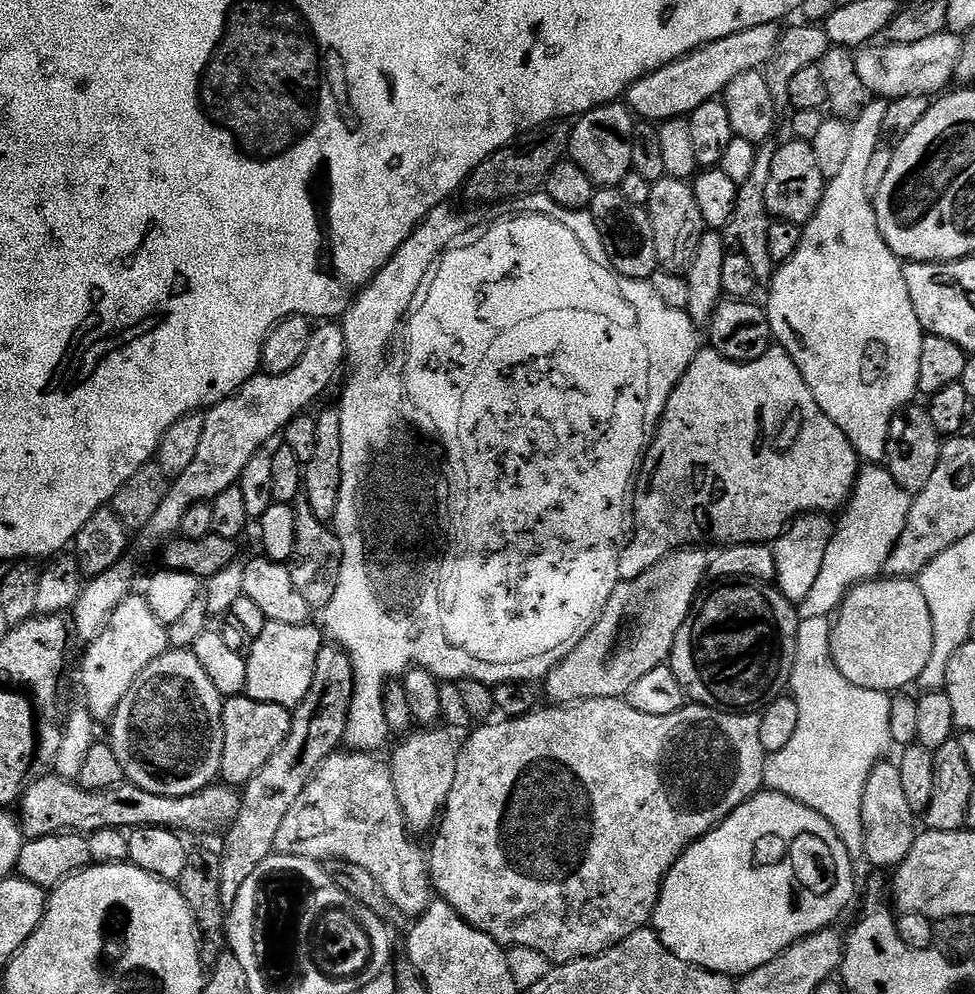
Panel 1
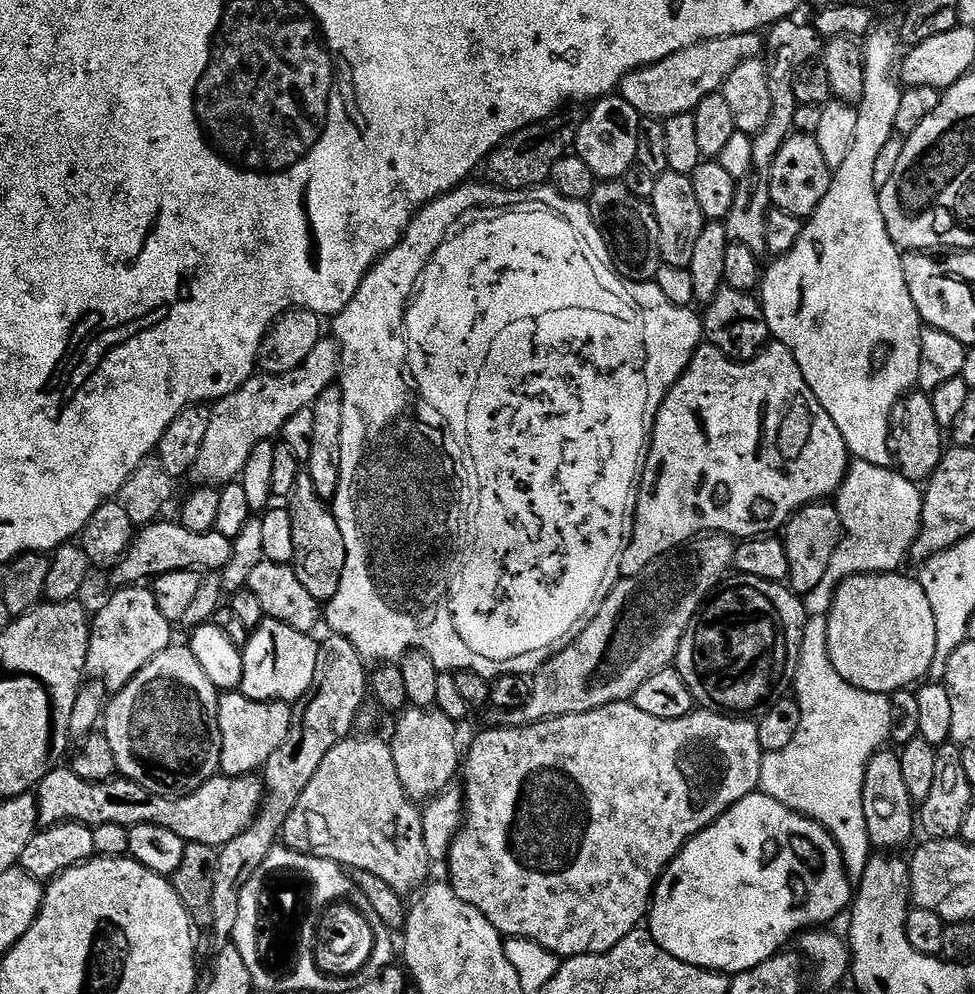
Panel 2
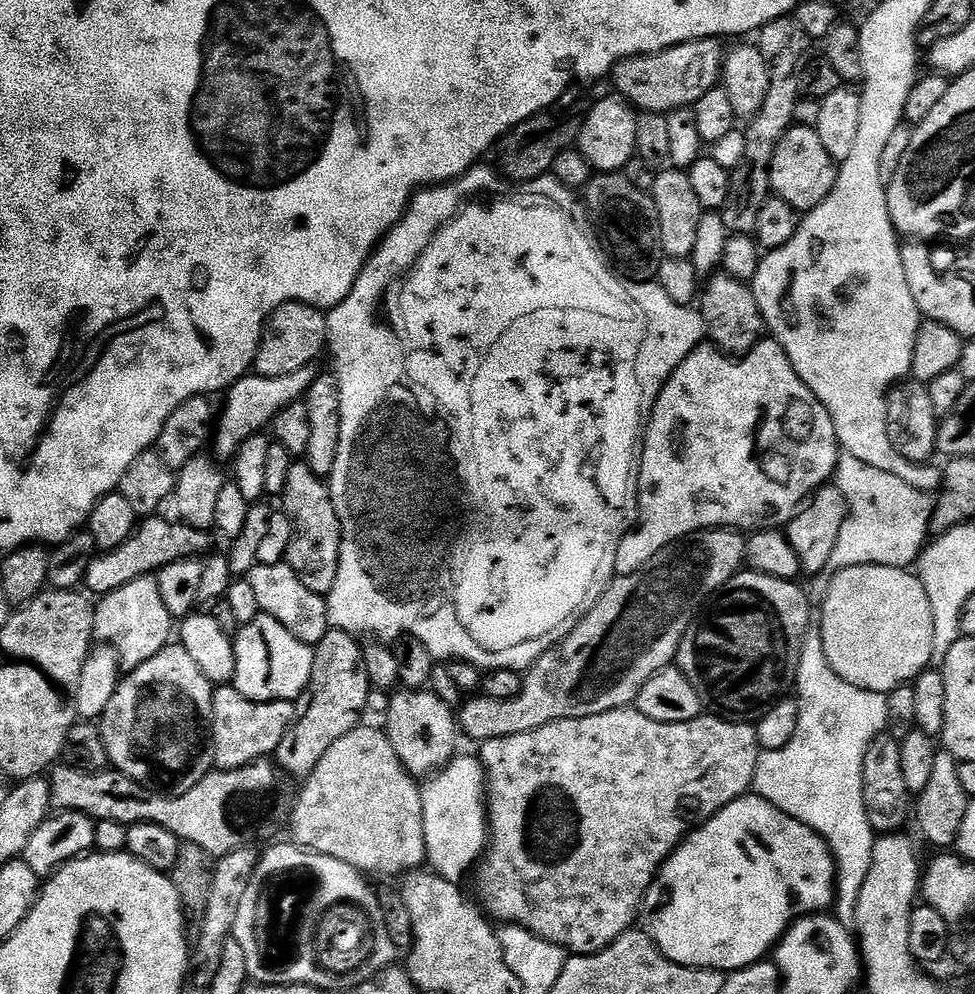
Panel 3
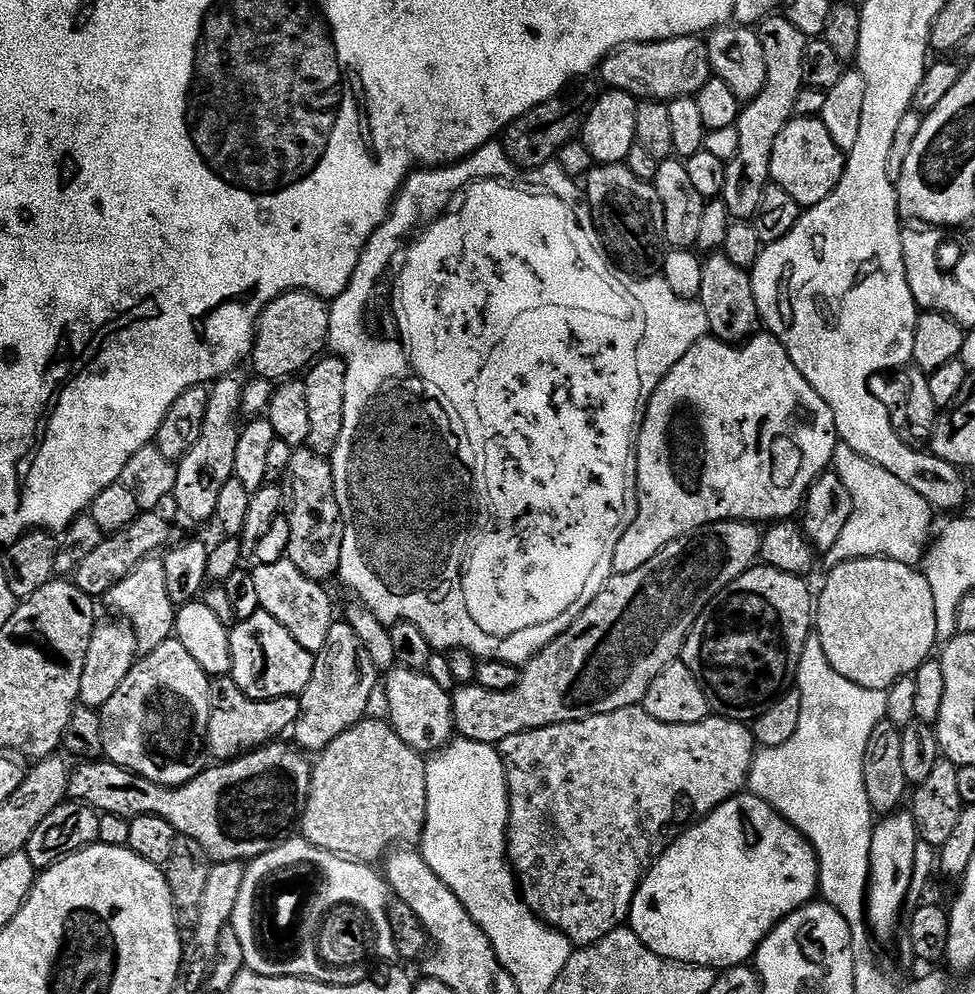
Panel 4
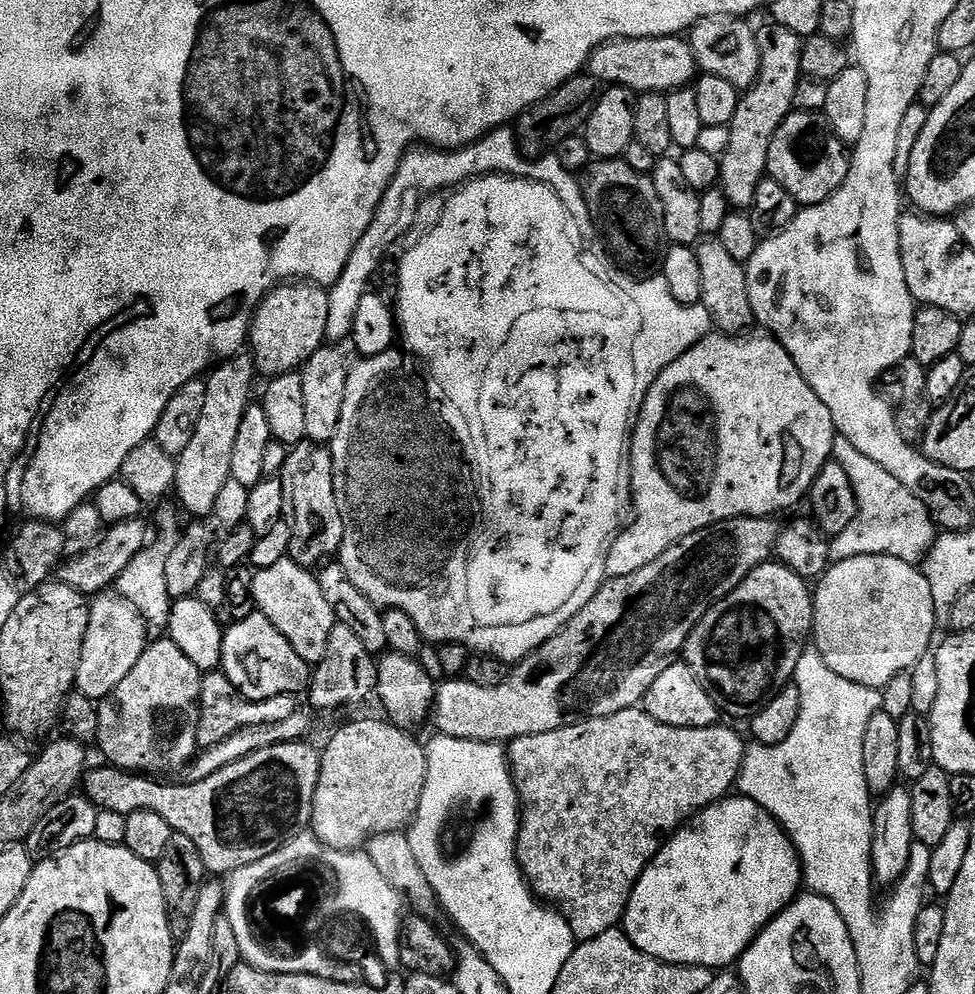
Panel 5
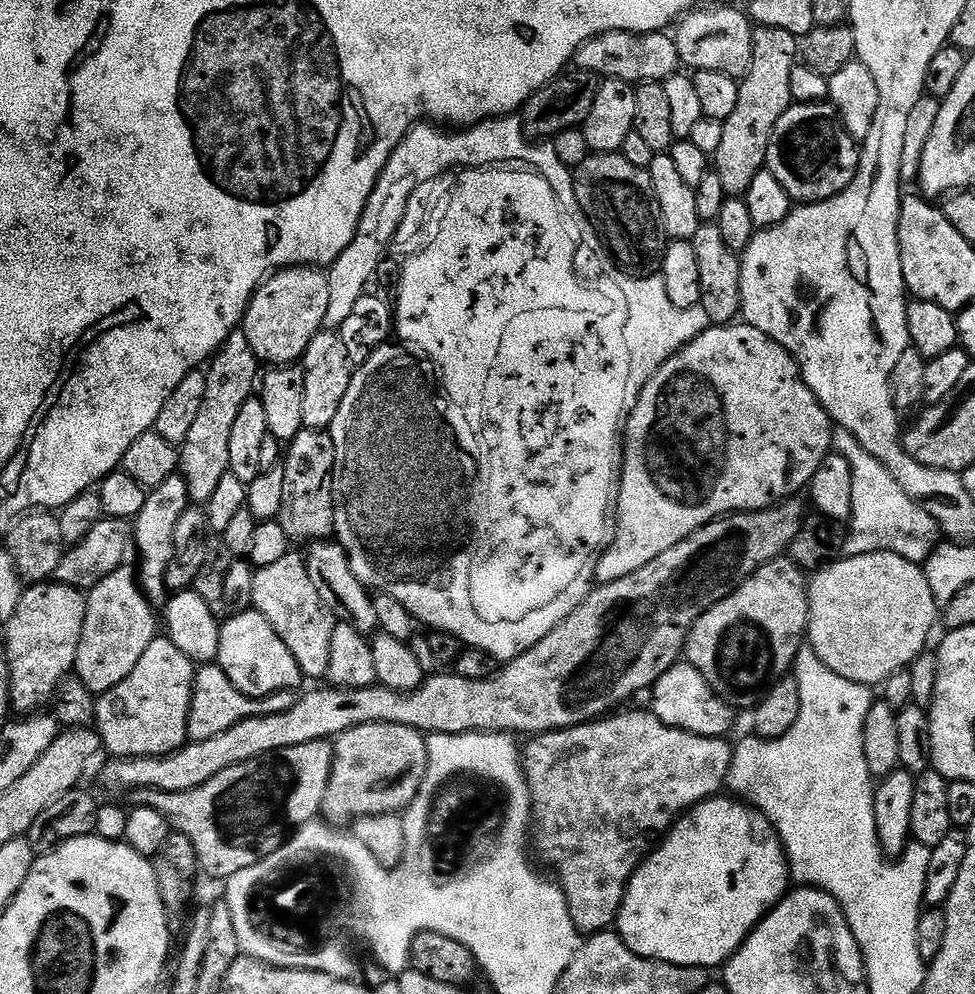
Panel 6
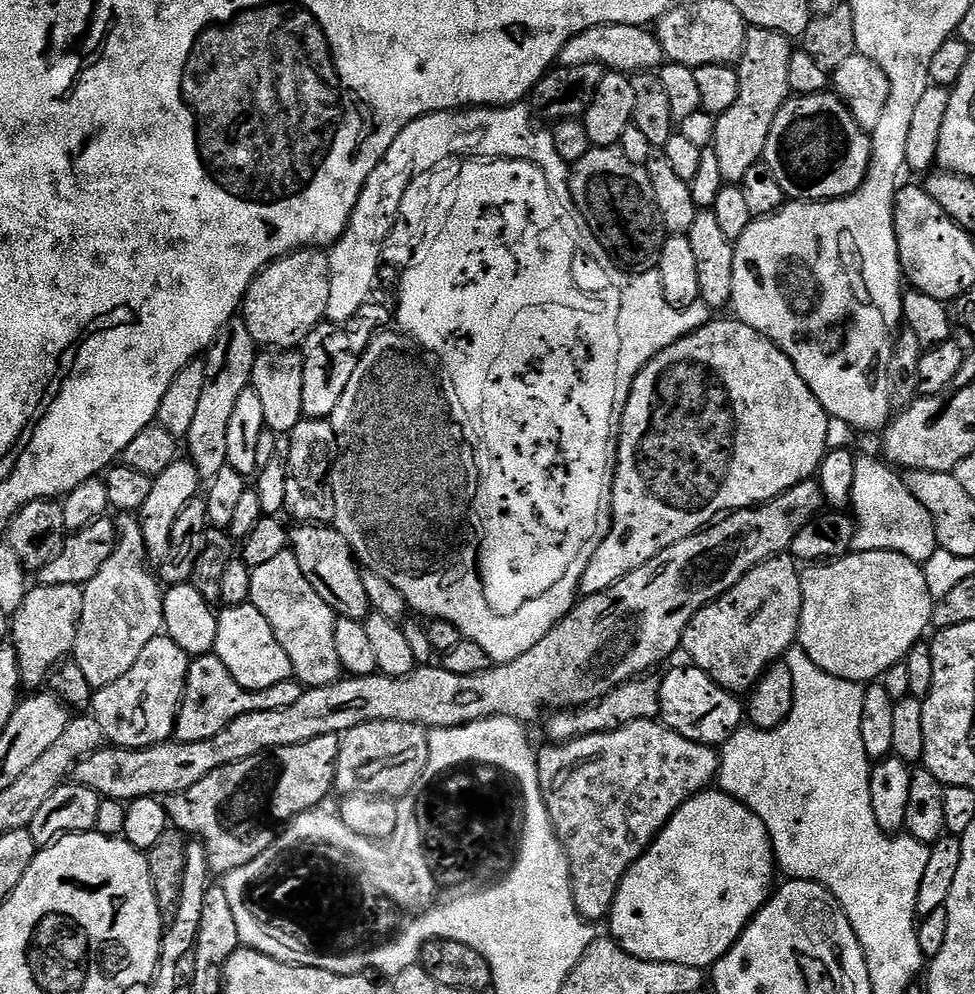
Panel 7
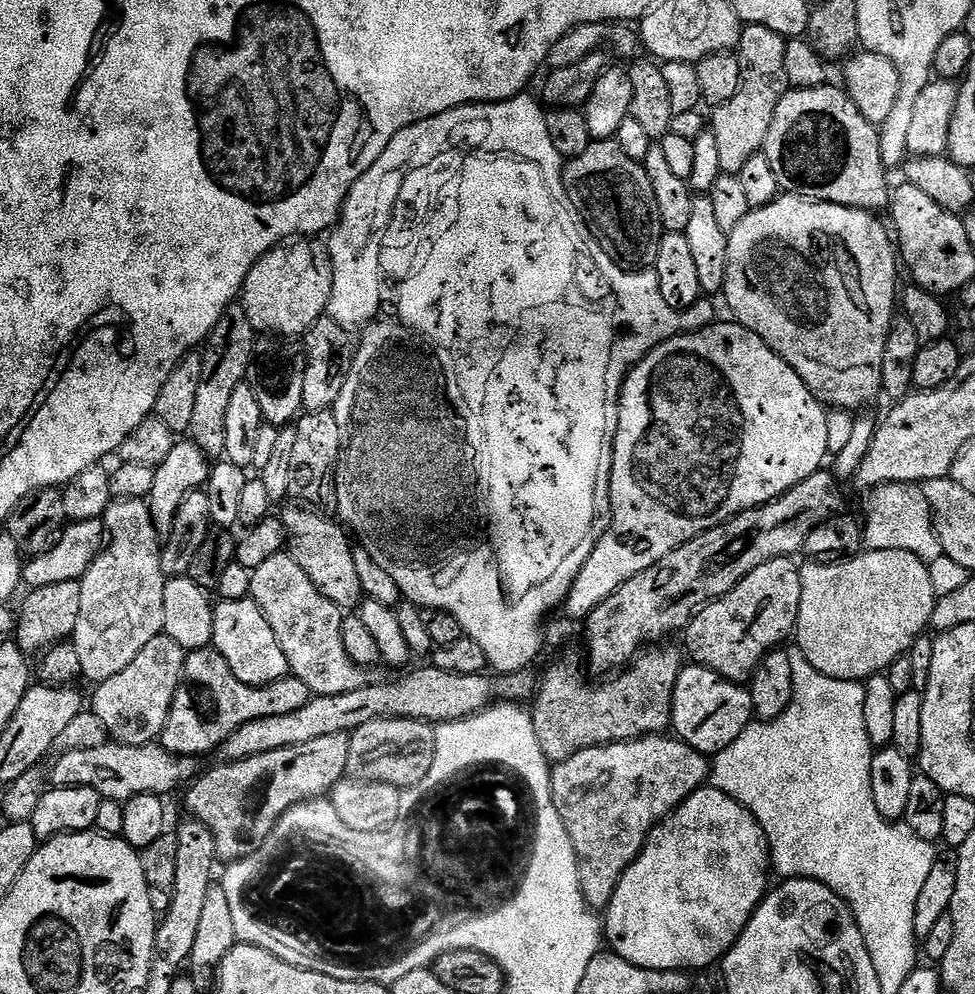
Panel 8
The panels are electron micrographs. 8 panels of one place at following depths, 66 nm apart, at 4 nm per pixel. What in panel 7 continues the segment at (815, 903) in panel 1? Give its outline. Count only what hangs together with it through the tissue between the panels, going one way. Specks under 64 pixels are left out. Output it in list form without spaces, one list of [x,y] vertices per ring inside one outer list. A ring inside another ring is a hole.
[[[719,790],[699,792],[696,796],[690,797],[669,818],[666,826],[652,841],[652,845],[642,854],[642,858],[638,858],[638,862],[634,862],[634,866],[630,866],[630,870],[620,879],[618,894],[614,898],[610,913],[610,921],[612,920],[611,939],[615,940],[622,950],[626,950],[634,958],[657,960],[658,962],[682,962],[682,966],[711,969],[713,964],[718,963],[736,945],[745,926],[759,914],[760,909],[763,908],[768,897],[774,891],[774,885],[777,883],[776,876],[778,877],[776,855],[772,853],[772,839],[762,822],[762,818],[758,818],[758,814],[754,814],[742,802],[738,802],[734,797],[728,796],[724,792]]]

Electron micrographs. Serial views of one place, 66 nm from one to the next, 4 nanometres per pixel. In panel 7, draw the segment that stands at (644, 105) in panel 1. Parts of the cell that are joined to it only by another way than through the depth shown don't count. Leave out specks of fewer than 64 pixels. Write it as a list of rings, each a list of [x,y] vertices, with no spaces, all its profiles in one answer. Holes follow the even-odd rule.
[[[603,24],[572,36],[561,50],[558,62],[561,67],[590,65],[595,62],[614,72],[635,74],[659,69],[665,60],[660,37],[651,27],[638,24]]]

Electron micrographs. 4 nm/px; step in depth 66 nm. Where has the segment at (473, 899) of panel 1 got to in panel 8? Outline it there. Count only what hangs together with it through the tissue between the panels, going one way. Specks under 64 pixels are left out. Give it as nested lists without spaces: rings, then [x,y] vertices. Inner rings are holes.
[[[668,734],[639,736],[636,740],[583,748],[581,752],[566,757],[552,768],[550,803],[558,810],[558,818],[562,818],[566,834],[570,834],[570,842],[574,846],[578,862],[582,894],[589,908],[607,909],[610,898],[614,898],[620,876],[640,856],[653,828],[661,820],[667,820],[682,801],[705,787],[709,780],[709,757]]]

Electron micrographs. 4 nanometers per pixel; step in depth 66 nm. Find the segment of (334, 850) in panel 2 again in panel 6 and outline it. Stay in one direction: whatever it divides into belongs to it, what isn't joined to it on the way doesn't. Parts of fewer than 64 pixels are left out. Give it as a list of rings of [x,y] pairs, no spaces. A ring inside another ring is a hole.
[[[367,724],[351,728],[335,737],[332,754],[332,773],[326,786],[326,798],[322,816],[333,825],[351,825],[361,816],[387,816],[403,813],[404,809],[414,802],[418,790],[422,786],[422,778],[427,770],[427,739],[419,728],[402,726],[401,724]]]

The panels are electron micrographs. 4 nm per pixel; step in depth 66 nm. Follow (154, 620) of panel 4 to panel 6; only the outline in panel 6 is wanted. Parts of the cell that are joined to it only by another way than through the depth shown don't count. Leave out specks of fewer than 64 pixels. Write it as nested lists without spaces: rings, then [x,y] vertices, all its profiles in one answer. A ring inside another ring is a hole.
[[[177,474],[166,478],[162,486],[148,492],[146,506],[142,506],[142,510],[134,518],[134,552],[135,555],[136,552],[140,555],[138,583],[153,605],[163,605],[169,599],[166,570],[168,563],[174,558],[174,530],[178,530],[178,518],[182,518],[189,506],[188,487],[183,475]]]

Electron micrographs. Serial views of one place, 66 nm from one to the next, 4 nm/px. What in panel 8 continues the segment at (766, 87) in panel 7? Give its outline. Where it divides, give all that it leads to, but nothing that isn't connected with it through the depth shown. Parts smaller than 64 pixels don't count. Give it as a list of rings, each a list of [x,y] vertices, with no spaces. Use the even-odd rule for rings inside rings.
[[[744,24],[740,30],[740,68],[742,69],[742,82],[738,94],[730,98],[730,102],[715,105],[713,116],[710,116],[710,131],[718,143],[718,155],[725,176],[739,176],[742,166],[754,158],[754,154],[764,151],[766,134],[770,134],[770,122],[774,122],[774,110],[778,110],[778,102],[790,90],[786,78],[786,46],[788,40],[782,34],[770,30],[770,26],[758,26],[757,24]]]

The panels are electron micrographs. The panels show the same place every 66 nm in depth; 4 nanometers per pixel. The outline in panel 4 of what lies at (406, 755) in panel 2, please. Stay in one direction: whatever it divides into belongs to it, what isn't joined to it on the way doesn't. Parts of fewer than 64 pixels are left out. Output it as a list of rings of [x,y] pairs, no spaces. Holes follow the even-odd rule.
[[[396,666],[387,673],[387,676],[388,681],[386,681],[385,684],[383,681],[382,684],[382,696],[384,692],[384,700],[388,703],[387,723],[392,725],[392,728],[398,734],[398,738],[400,738],[406,746],[413,748],[415,752],[421,754],[435,754],[439,752],[454,736],[452,692],[442,690],[442,686],[438,686],[438,682],[434,682],[434,678],[430,678],[427,671],[424,670]]]

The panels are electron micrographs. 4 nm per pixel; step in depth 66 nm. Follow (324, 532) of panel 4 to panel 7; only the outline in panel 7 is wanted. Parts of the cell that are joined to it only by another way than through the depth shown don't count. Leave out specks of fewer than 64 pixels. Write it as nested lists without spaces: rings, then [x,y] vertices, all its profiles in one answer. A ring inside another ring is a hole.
[[[303,419],[294,426],[294,430],[287,433],[290,438],[290,450],[288,451],[288,464],[286,465],[286,502],[284,512],[293,516],[293,521],[302,524],[326,524],[331,525],[336,519],[334,510],[334,498],[332,486],[329,483],[332,474],[332,463],[336,461],[338,454],[338,438],[334,434],[334,426],[331,419],[310,420]]]

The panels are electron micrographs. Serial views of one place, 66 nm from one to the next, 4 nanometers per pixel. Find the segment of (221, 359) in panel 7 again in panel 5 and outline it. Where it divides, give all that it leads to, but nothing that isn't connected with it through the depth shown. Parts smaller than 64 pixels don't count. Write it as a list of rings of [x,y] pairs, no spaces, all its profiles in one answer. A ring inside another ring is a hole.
[[[237,354],[229,360],[221,360],[207,373],[202,418],[198,418],[198,427],[194,429],[194,438],[190,438],[190,446],[186,446],[186,450],[176,457],[174,496],[177,496],[175,499],[179,507],[183,511],[185,508],[192,516],[211,517],[219,491],[232,479],[230,461],[234,458],[234,442],[238,438],[238,426],[242,426],[242,418],[253,399],[252,383],[255,380],[258,380],[256,364],[248,354]]]

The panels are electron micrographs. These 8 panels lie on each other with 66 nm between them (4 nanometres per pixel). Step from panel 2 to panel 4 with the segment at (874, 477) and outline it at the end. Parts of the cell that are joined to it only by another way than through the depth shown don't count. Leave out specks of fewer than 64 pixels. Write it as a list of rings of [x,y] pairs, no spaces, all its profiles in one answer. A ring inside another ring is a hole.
[[[837,443],[831,467],[842,478],[846,490],[852,495],[852,516],[842,529],[838,542],[823,553],[822,564],[831,570],[851,560],[890,559],[903,565],[917,567],[930,536],[930,520],[934,517],[929,504],[906,482],[898,482],[890,470],[882,470],[874,462],[862,458],[850,446]]]

